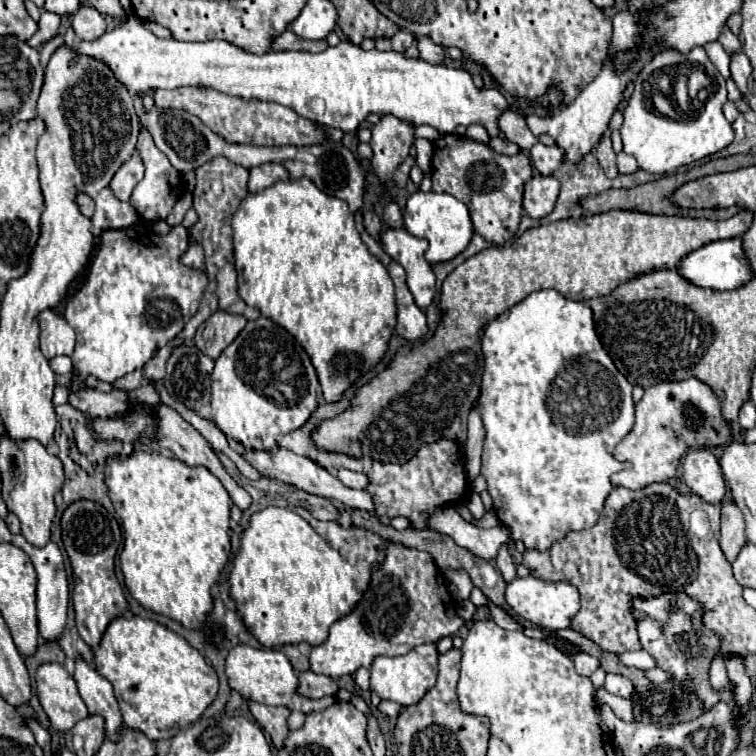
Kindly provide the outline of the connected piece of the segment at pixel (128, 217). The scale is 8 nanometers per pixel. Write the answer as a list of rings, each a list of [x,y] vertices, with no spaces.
[[[103,188],[99,196],[95,198],[95,214],[93,214],[93,226],[99,230],[121,230],[131,228],[139,222],[139,214],[129,202],[117,200],[109,188]]]

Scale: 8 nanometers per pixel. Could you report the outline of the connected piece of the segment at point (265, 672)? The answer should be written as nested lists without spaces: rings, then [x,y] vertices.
[[[237,644],[225,660],[225,674],[231,690],[239,692],[245,700],[253,700],[267,706],[287,706],[291,710],[299,710],[303,714],[325,710],[335,702],[335,696],[327,696],[327,700],[309,700],[297,692],[297,674],[287,660],[287,656],[279,650],[261,650],[251,648],[247,644]]]

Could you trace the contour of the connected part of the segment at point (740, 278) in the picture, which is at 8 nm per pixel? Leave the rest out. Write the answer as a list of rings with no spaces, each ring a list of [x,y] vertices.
[[[729,238],[729,240],[715,240],[689,256],[685,256],[679,264],[679,274],[693,282],[695,286],[703,288],[713,288],[713,290],[737,290],[749,280],[755,278],[751,270],[751,262],[747,258],[747,252],[743,250],[743,240],[741,238]]]

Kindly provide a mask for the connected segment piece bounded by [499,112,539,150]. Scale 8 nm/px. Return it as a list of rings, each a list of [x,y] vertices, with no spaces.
[[[513,112],[513,114],[505,114],[499,122],[499,128],[505,132],[507,140],[519,144],[523,150],[529,150],[533,144],[537,144],[539,140],[533,136],[533,132],[527,128],[525,124],[525,116]]]

